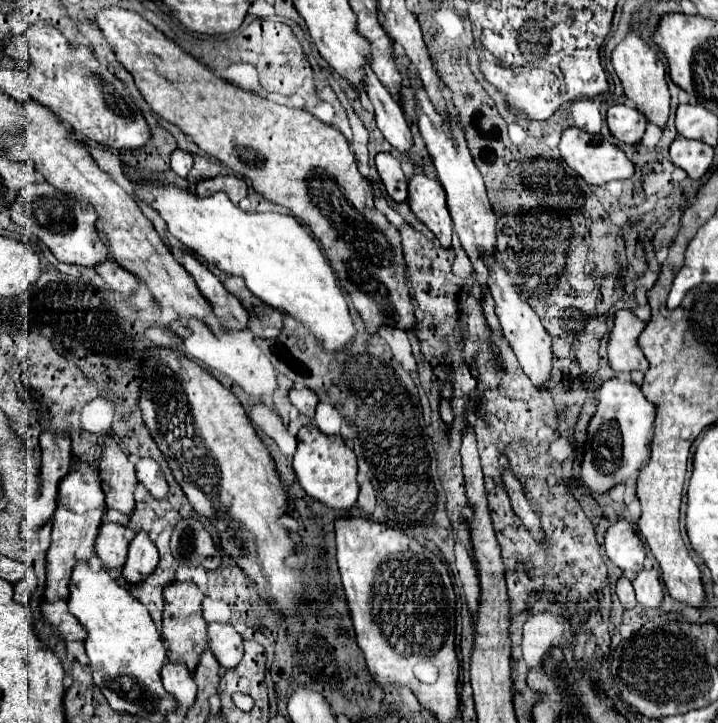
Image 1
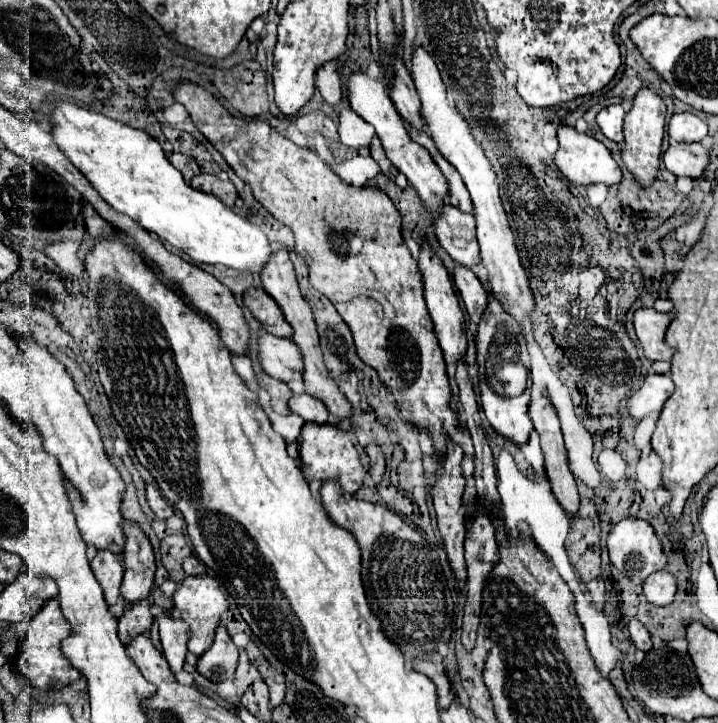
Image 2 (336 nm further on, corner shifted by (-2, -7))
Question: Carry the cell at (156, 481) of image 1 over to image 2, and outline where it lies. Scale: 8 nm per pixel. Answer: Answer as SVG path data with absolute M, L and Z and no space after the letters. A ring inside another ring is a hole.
M153 484L147 486L147 502L149 502L149 506L151 506L151 510L153 510L153 514L155 514L157 518L165 520L165 518L173 516L173 508L171 508L169 502L161 496L159 488L153 486Z

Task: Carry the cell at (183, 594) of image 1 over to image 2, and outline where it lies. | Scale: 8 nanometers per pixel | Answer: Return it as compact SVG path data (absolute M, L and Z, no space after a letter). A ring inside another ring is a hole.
M195 576L195 578L185 578L179 588L173 594L173 610L191 626L191 638L187 642L187 650L193 652L195 656L201 656L211 644L215 636L215 628L221 622L221 614L227 610L227 598L219 590L219 584L209 578L209 576Z

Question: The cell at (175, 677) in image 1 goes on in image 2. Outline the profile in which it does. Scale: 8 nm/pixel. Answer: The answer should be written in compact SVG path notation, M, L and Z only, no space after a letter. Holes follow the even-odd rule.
M161 612L157 616L159 624L159 634L161 634L161 644L163 644L163 654L171 666L171 672L183 670L185 664L185 654L187 654L187 634L189 628L185 620L175 618L167 612Z

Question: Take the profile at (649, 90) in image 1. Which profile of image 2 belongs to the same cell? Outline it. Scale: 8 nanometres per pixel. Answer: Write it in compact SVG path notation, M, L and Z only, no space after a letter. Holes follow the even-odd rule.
M641 88L639 94L635 96L633 108L625 114L625 150L621 152L625 168L633 174L637 184L641 188L647 188L653 184L659 172L659 156L661 156L661 142L665 134L665 102L651 92L649 88Z

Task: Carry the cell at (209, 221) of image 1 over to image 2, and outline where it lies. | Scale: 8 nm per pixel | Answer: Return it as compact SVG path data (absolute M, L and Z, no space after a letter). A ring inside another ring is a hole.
M55 100L51 126L55 146L91 182L107 204L141 222L145 230L183 250L195 262L225 264L257 274L265 260L269 260L273 248L261 228L223 206L215 196L185 184L181 172L165 158L159 142L143 130L135 130L67 100Z

